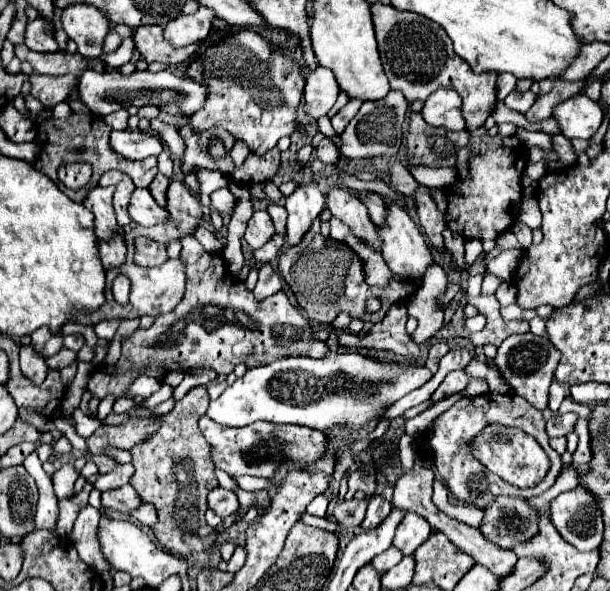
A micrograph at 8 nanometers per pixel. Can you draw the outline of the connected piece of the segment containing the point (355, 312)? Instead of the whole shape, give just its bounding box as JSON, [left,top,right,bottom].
[277,219,421,325]

